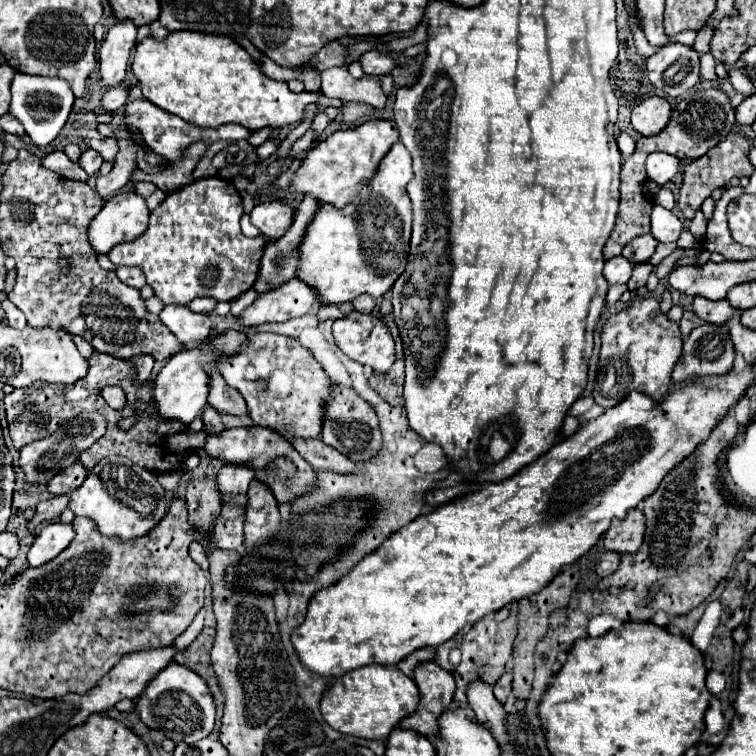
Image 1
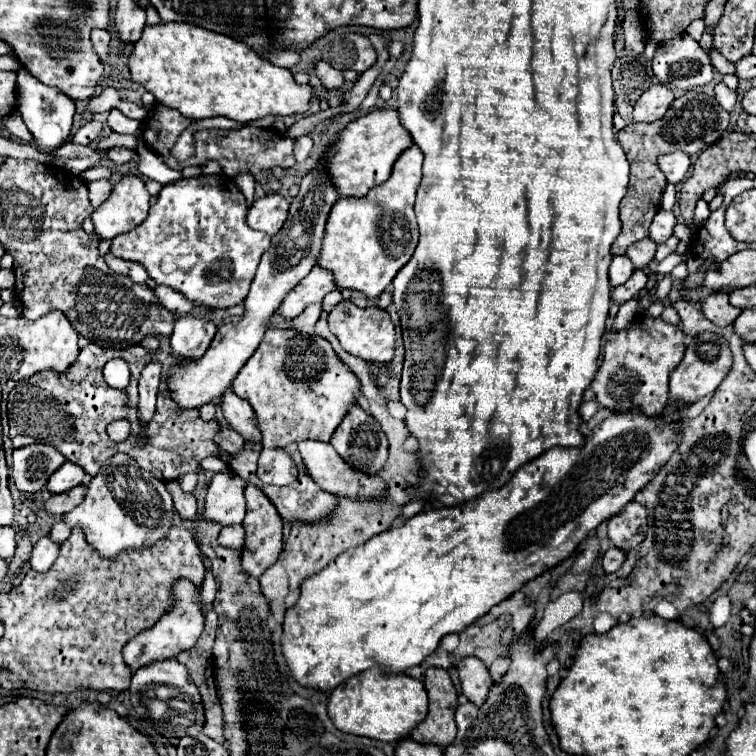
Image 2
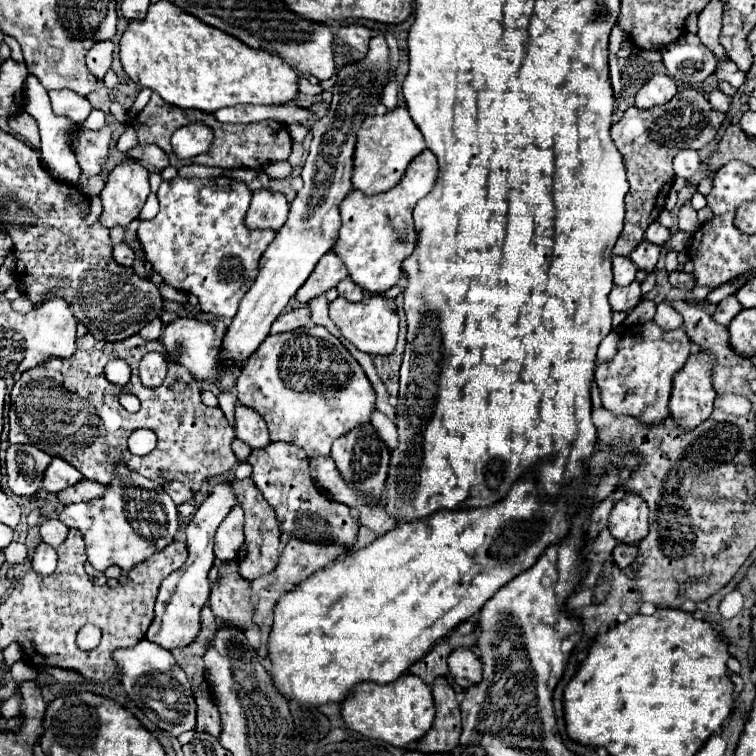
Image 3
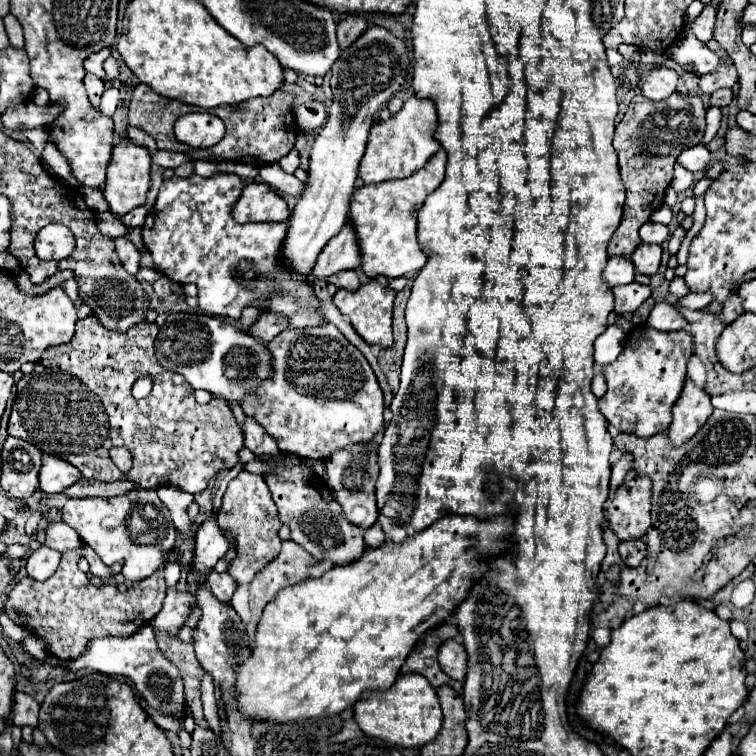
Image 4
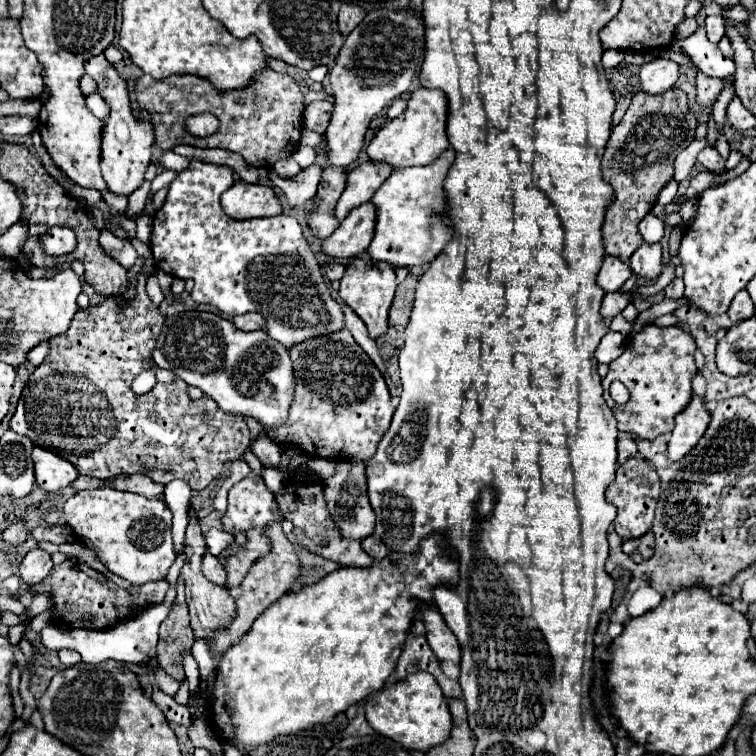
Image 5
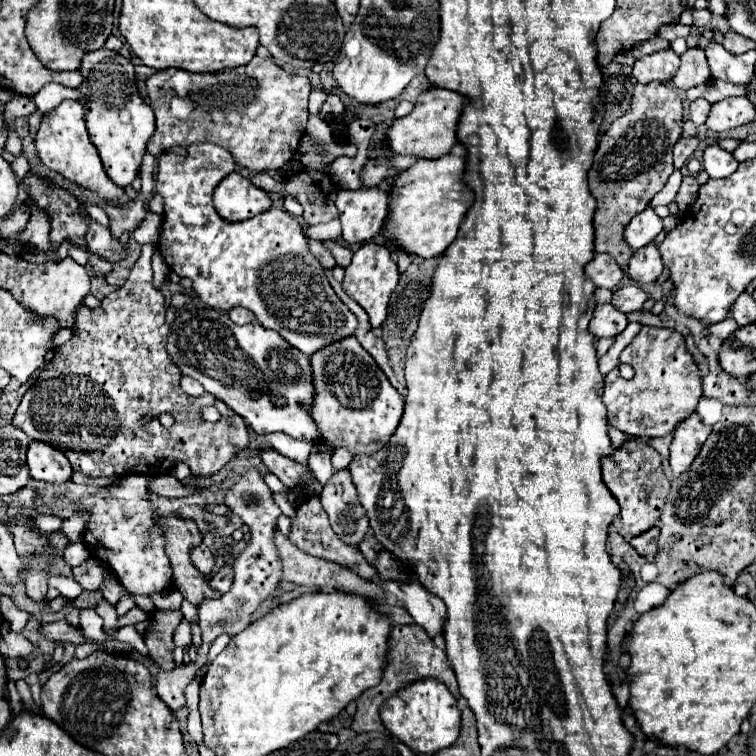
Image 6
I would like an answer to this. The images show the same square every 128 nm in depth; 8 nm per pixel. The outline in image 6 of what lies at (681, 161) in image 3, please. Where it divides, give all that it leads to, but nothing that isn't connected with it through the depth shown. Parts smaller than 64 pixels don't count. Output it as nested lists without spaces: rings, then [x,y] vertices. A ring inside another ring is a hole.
[[[712,144],[704,150],[702,164],[704,164],[704,170],[710,174],[710,178],[726,178],[738,168],[736,158],[730,152],[722,150],[718,144]]]

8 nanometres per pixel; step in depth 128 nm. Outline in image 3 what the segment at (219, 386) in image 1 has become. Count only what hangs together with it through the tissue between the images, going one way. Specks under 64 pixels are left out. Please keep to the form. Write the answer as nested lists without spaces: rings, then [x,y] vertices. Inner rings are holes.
[[[240,402],[234,408],[234,434],[250,448],[262,448],[270,444],[262,416],[256,410],[242,406]]]

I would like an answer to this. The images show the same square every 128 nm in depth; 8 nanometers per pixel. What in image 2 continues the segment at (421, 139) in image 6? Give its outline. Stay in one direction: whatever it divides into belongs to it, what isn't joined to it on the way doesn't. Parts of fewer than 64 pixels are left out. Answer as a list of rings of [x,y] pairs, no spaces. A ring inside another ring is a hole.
[[[372,110],[370,114],[350,122],[338,134],[338,140],[324,154],[324,168],[328,170],[328,176],[340,196],[362,198],[372,186],[388,180],[396,156],[400,156],[400,152],[404,152],[408,146],[412,146],[412,136],[408,136],[398,122],[398,112]]]

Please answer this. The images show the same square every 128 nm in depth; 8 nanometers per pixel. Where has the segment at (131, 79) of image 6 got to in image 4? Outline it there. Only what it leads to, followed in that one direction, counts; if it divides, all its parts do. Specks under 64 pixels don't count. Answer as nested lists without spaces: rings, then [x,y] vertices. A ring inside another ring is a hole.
[[[102,48],[100,52],[90,54],[90,56],[84,60],[86,72],[90,72],[90,74],[94,74],[94,76],[98,76],[98,78],[104,78],[104,68],[102,68],[102,64],[104,64],[104,60],[106,60],[108,56],[110,56],[110,48]],[[124,138],[120,144],[114,146],[112,150],[112,160],[106,170],[106,186],[104,186],[104,200],[108,202],[108,210],[114,216],[124,216],[130,210],[144,206],[146,202],[146,192],[150,186],[150,152],[144,146],[134,146]]]

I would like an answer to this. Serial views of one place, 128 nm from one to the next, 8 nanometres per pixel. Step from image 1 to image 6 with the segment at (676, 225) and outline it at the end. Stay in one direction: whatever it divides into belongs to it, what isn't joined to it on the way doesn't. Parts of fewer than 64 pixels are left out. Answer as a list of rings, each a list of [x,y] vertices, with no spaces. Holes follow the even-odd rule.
[[[646,208],[644,212],[636,214],[630,220],[624,238],[632,250],[638,250],[638,248],[646,246],[648,242],[652,242],[660,230],[662,230],[662,220],[658,218],[658,214],[652,208]]]

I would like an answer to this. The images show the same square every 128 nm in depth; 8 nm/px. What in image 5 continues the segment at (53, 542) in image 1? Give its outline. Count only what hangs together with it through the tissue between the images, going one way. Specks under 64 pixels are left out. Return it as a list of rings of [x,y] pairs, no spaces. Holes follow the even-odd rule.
[[[34,548],[24,556],[20,564],[20,578],[26,582],[28,588],[32,588],[32,584],[40,584],[40,580],[50,574],[52,566],[52,556],[40,548]]]

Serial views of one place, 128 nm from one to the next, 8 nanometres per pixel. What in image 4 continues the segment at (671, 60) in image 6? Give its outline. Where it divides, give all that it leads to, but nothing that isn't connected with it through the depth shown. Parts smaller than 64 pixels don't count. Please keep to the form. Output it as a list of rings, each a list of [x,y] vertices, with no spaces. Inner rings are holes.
[[[654,68],[648,74],[646,84],[642,84],[642,96],[646,96],[648,100],[664,100],[668,98],[672,92],[676,92],[676,84],[678,84],[678,74],[670,68]]]

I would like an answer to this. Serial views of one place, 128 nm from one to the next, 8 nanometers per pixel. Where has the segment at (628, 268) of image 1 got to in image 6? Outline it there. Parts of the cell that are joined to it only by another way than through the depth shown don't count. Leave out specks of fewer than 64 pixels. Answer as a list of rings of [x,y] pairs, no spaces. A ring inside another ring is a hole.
[[[596,254],[594,260],[586,266],[586,276],[598,286],[598,288],[616,288],[622,278],[624,272],[622,268],[616,264],[616,260],[608,254]]]

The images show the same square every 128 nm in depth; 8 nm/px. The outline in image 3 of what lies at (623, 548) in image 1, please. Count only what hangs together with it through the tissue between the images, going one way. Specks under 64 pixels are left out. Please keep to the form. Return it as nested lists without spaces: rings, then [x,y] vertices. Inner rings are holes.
[[[624,496],[610,512],[610,534],[624,544],[638,544],[648,534],[648,506],[642,496]]]

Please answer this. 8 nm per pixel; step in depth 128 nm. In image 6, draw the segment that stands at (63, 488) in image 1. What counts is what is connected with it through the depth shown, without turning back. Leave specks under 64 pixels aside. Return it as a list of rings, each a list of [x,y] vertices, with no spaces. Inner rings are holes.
[[[32,442],[28,448],[28,468],[34,480],[48,484],[64,484],[72,478],[72,466],[68,458],[44,442]]]

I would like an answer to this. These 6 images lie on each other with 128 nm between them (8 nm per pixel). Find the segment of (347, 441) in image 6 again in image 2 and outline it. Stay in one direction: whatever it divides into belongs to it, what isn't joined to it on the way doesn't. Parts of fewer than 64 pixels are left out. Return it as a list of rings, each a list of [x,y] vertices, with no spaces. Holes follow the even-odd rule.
[[[268,330],[256,352],[232,380],[232,390],[250,402],[262,432],[258,478],[264,484],[288,486],[296,480],[298,468],[284,446],[302,440],[328,442],[344,412],[356,402],[354,394],[360,386],[324,338],[308,338],[298,330]]]

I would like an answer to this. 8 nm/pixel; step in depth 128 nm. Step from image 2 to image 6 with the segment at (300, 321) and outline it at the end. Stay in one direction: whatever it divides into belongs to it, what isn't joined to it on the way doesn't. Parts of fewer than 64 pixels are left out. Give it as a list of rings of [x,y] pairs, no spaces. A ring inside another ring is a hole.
[[[232,308],[230,312],[228,312],[228,316],[236,322],[236,324],[248,324],[248,322],[256,322],[256,318],[254,318],[254,314],[252,312],[248,312],[248,310],[244,310],[244,308]]]

